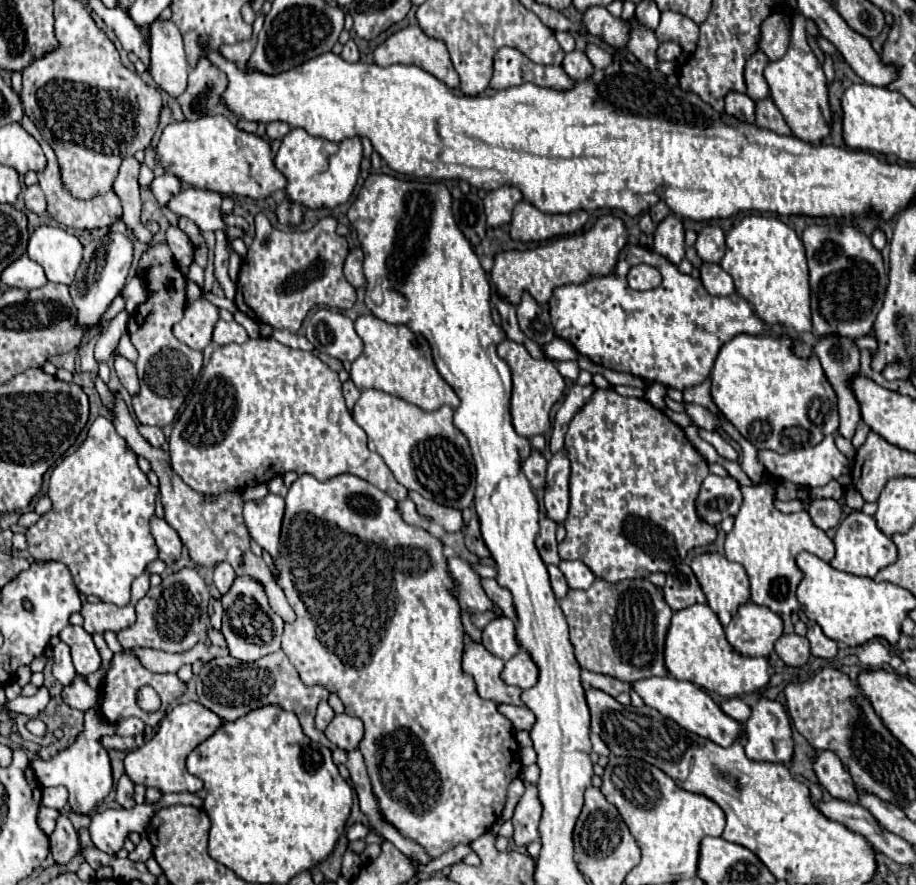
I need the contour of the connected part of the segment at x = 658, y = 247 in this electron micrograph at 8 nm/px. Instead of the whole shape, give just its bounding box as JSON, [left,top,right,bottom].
[654,215,684,263]

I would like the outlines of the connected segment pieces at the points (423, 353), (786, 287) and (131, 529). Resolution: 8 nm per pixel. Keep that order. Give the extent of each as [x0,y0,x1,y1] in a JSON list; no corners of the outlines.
[[350,315,460,411],[720,215,812,333],[26,417,158,607]]

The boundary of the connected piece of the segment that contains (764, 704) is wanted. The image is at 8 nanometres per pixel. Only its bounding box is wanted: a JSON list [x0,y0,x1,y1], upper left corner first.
[744,697,794,765]

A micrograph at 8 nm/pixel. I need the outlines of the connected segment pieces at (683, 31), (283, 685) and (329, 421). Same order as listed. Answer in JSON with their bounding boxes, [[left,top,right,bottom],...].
[[656,11,698,53],[196,649,328,743],[168,337,408,503]]

